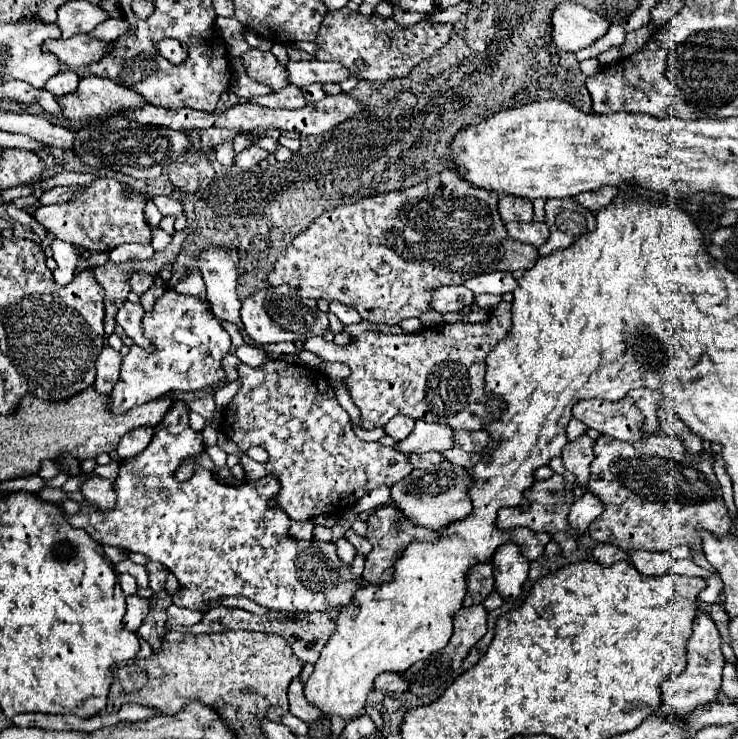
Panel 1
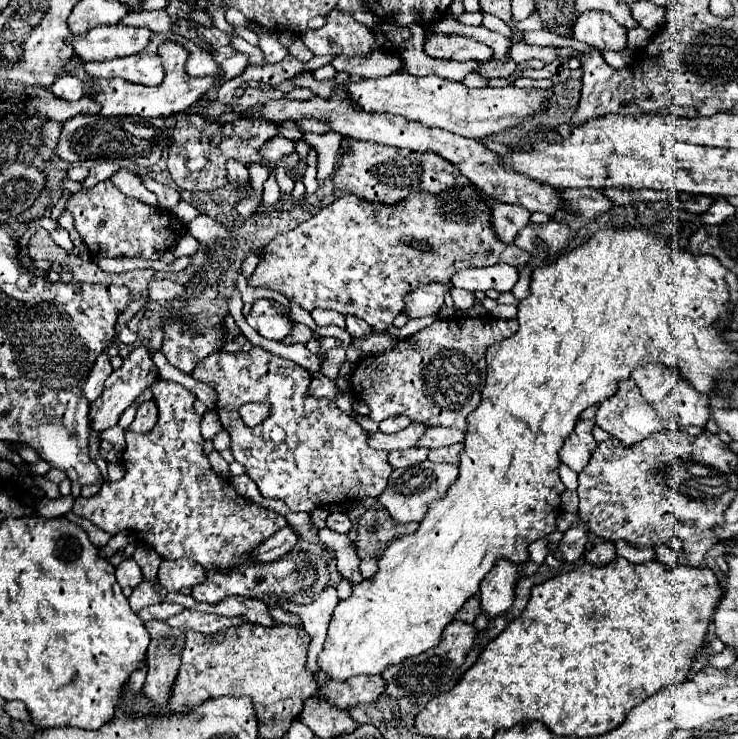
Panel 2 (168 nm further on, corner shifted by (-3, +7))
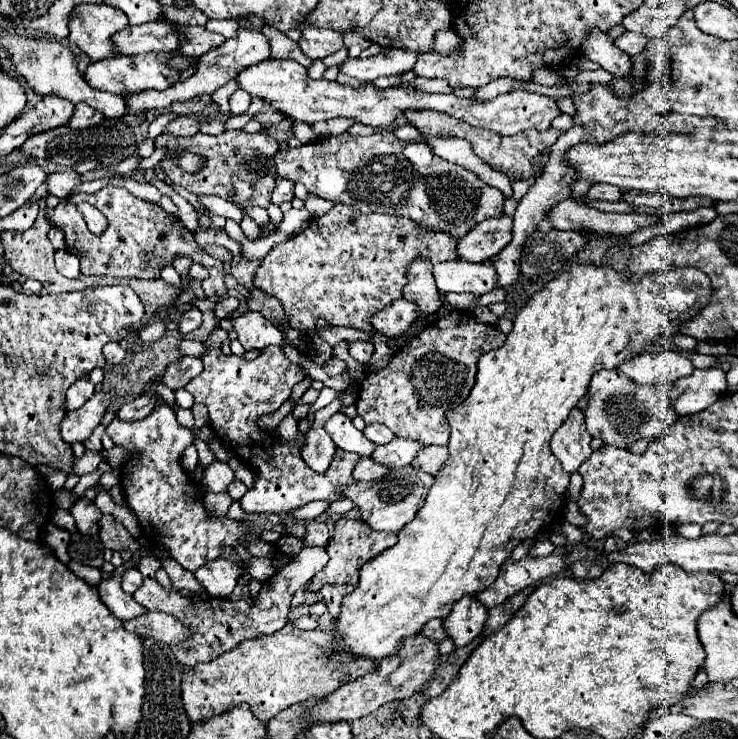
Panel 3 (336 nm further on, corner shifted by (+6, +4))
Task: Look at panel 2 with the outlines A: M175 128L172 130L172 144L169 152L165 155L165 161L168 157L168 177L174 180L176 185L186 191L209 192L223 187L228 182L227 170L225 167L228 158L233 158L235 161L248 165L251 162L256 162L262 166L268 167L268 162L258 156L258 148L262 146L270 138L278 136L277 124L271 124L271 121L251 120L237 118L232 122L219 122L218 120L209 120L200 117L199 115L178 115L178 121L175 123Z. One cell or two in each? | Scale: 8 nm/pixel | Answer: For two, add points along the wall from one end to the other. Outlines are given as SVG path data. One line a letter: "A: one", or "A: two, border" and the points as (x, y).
A: one

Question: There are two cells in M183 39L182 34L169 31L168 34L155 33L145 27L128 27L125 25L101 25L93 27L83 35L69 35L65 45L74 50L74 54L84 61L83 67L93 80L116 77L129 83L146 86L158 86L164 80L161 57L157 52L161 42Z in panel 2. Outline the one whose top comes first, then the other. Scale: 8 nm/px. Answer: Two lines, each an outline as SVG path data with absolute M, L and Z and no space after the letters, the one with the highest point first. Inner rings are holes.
M101 25L83 35L69 35L65 45L87 62L104 62L118 57L139 53L146 48L153 32L145 27L125 25Z
M169 31L166 35L153 32L146 48L139 53L104 62L87 62L83 64L83 67L93 80L116 77L129 83L158 86L165 77L161 57L157 52L158 46L161 42L168 40L177 42L182 39L182 34L176 34L173 31Z

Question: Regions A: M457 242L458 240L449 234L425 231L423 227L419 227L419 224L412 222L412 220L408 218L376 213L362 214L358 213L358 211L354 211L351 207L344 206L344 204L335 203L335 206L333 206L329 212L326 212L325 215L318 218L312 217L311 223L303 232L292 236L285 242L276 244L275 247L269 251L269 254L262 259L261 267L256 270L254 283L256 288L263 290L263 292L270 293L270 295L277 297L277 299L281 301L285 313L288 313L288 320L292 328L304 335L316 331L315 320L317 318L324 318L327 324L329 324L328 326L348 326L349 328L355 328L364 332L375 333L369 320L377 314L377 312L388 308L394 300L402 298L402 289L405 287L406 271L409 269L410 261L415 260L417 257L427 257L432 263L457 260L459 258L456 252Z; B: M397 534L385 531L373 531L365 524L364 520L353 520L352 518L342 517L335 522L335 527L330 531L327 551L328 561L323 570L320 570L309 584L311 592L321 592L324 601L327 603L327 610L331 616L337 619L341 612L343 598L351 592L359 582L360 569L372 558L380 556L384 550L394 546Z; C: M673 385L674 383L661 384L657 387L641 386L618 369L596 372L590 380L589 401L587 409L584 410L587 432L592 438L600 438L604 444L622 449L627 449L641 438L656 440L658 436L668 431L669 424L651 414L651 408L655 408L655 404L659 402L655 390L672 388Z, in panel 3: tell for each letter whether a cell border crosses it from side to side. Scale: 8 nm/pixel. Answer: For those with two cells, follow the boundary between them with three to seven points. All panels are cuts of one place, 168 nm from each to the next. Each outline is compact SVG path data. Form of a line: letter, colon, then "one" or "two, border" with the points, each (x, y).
A: one
B: two, border (354, 586), (352, 584), (327, 584), (319, 590)
C: one

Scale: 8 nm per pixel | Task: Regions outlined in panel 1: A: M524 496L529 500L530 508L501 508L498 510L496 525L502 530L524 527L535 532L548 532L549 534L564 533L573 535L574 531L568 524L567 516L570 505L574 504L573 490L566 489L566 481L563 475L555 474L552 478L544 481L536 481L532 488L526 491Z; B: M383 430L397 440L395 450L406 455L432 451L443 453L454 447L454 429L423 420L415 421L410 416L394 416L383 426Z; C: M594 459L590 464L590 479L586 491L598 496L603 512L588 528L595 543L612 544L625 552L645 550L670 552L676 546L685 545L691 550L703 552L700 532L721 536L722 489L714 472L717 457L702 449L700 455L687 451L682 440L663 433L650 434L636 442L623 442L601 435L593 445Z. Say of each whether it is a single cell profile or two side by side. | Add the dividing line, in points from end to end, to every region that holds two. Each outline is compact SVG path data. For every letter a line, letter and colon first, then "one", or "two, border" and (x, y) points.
A: one
B: two, border (416, 421), (409, 434), (397, 441)
C: one

